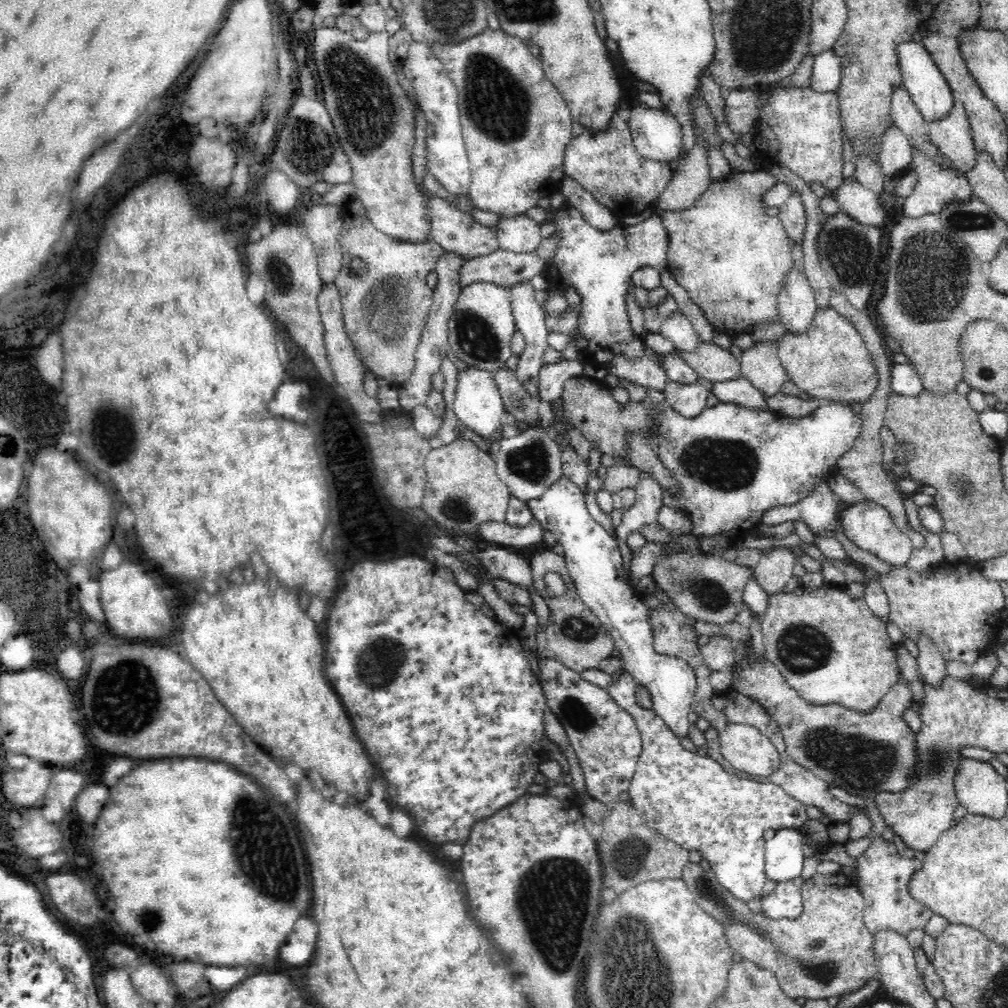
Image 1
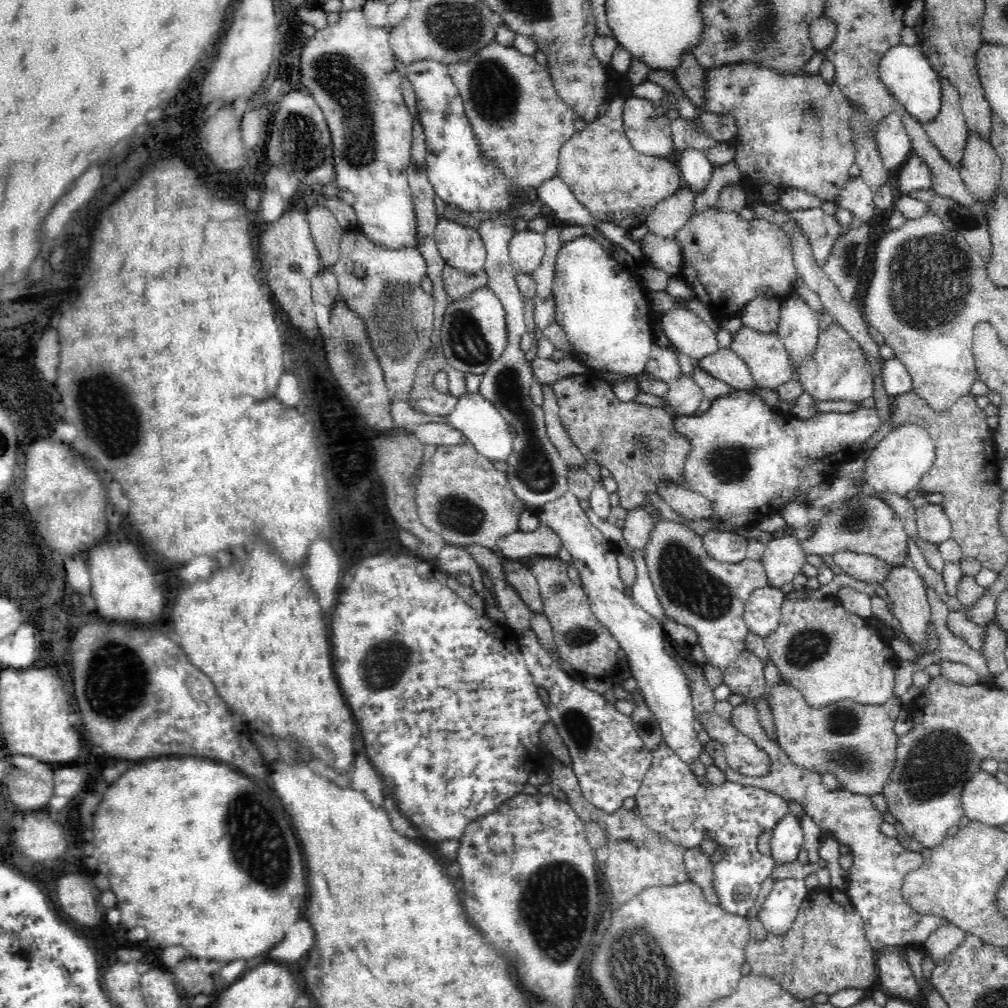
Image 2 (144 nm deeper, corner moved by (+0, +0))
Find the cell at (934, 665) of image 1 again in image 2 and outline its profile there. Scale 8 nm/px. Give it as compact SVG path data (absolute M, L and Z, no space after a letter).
M900 566L900 568L892 568L888 572L882 586L890 594L890 600L894 602L894 616L898 618L898 622L902 626L900 632L904 632L910 638L910 642L916 642L918 646L924 648L926 654L930 654L930 650L928 650L928 620L932 620L932 606L928 604L924 578L918 574L916 568Z

